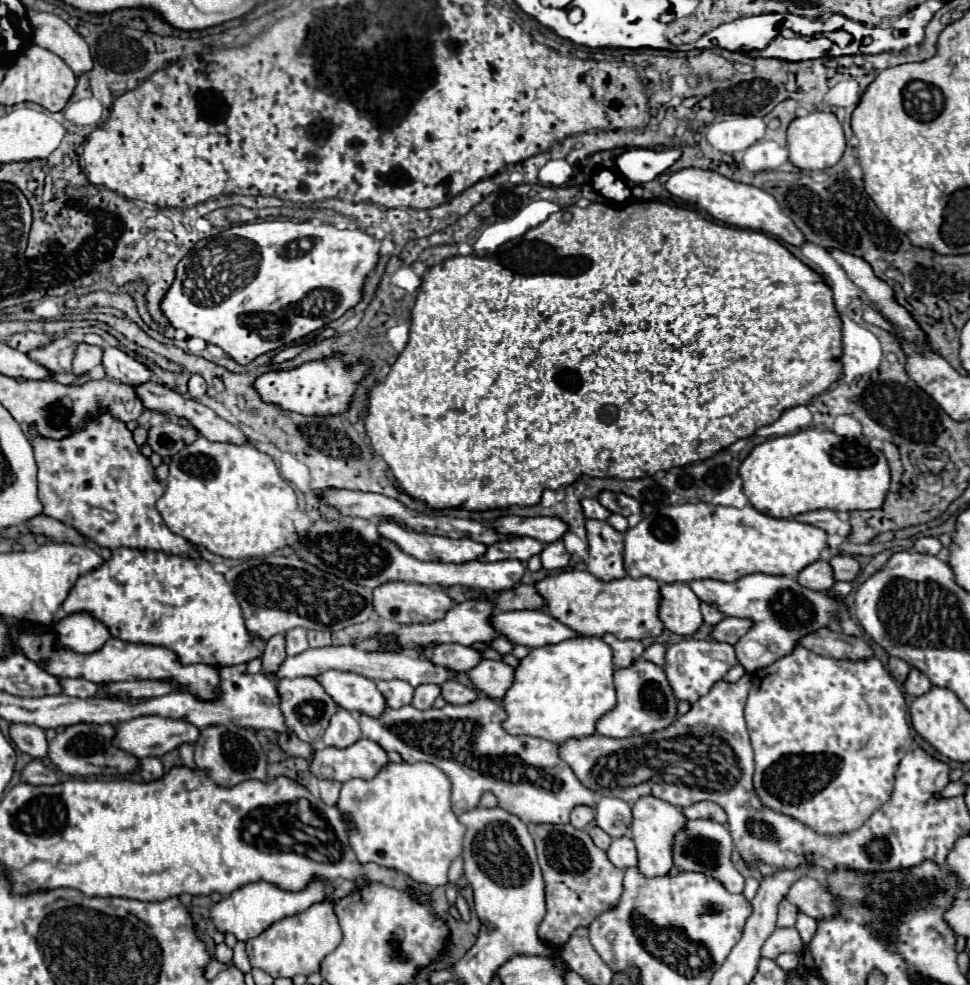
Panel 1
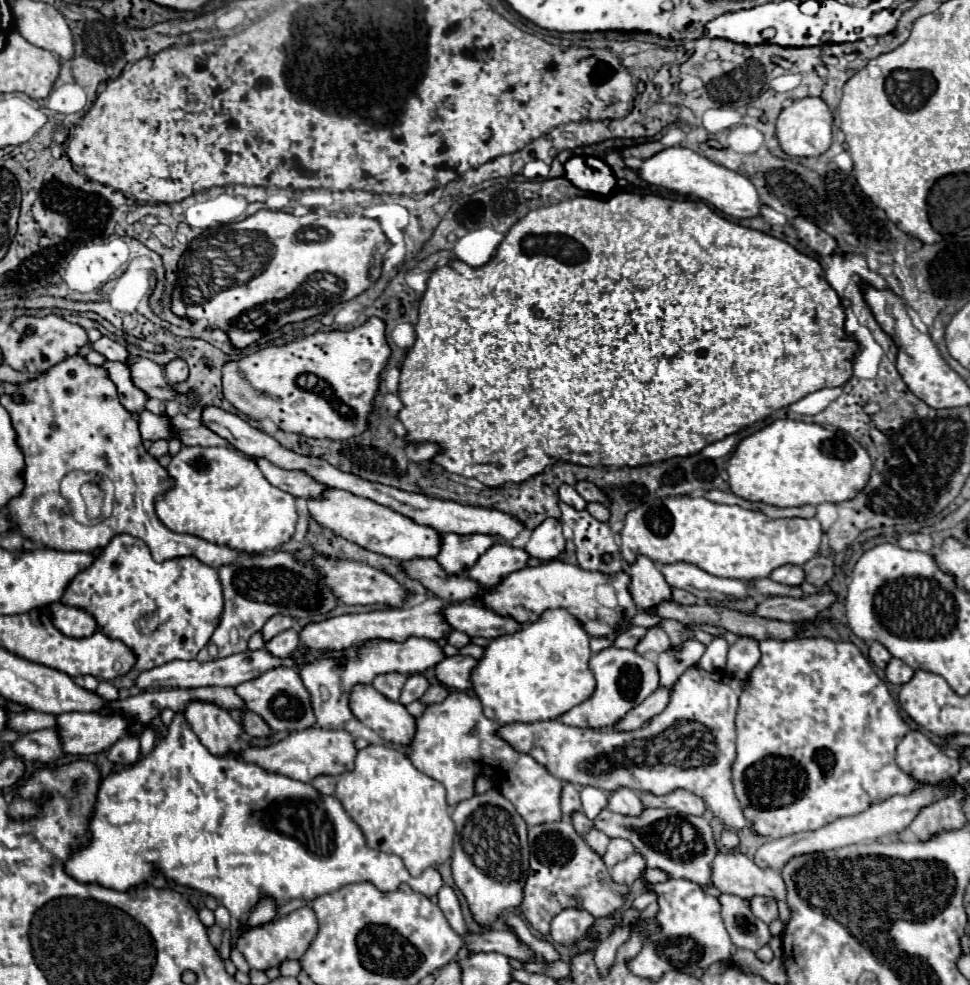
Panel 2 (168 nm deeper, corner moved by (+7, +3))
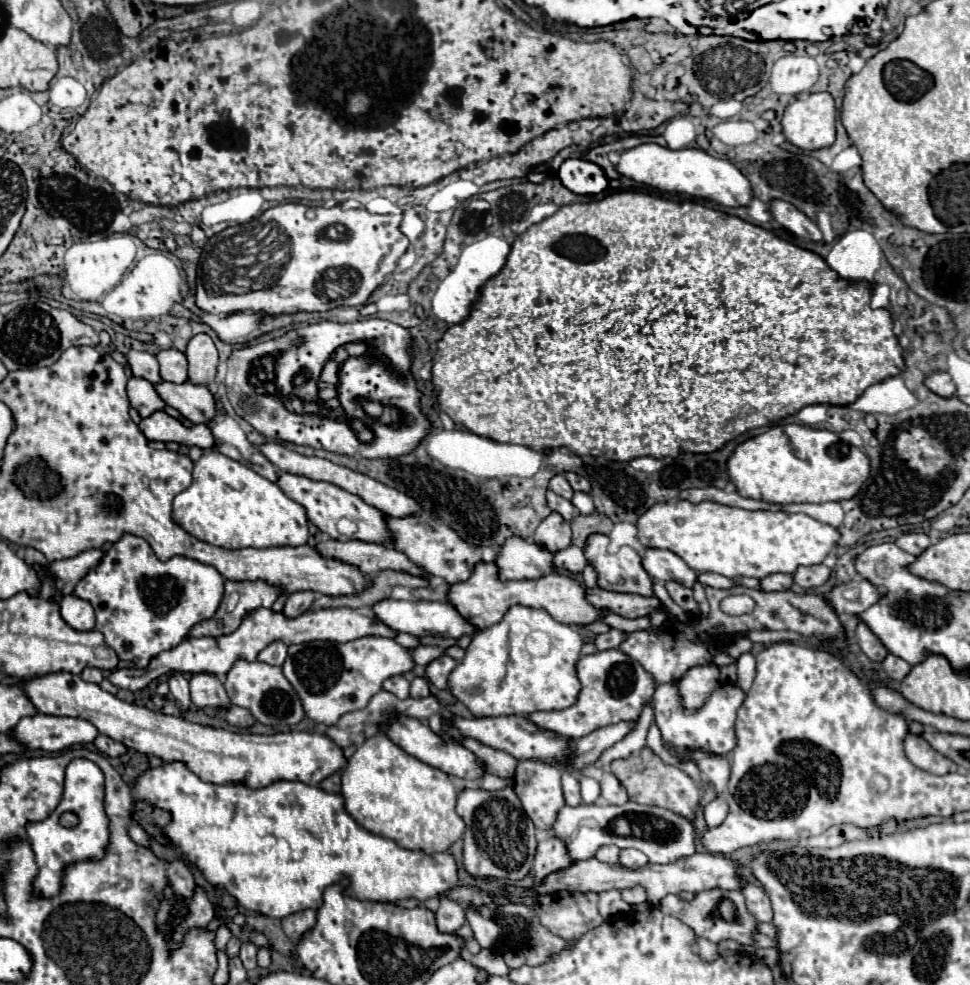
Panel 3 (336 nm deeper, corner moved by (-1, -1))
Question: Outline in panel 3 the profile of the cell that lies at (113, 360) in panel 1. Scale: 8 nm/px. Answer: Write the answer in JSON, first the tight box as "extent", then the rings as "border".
{"extent":[156,380,216,424],"border":[[[190,380],[182,384],[156,384],[160,398],[176,408],[192,424],[208,424],[216,416],[216,400],[206,386],[196,386]]]}

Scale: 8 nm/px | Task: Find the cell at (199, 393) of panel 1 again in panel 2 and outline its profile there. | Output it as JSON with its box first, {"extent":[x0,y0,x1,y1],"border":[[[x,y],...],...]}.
{"extent":[166,360,188,384],"border":[[[174,360],[172,364],[168,364],[168,370],[166,370],[166,378],[170,384],[178,384],[178,382],[184,382],[188,378],[188,366],[184,360]]]}

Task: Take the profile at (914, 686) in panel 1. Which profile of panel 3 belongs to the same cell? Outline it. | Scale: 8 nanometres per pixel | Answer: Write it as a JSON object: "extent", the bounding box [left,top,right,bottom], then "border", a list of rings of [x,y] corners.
{"extent":[882,654,912,682],"border":[[[888,654],[886,660],[882,660],[882,670],[884,670],[892,680],[896,680],[896,682],[900,682],[900,680],[910,672],[910,668],[912,668],[912,666],[910,666],[906,660],[902,660],[902,658],[894,656],[894,654]]]}

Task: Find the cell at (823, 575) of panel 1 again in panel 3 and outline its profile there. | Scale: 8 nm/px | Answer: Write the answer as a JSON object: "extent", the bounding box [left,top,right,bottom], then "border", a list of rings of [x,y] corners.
{"extent":[760,574,792,592],"border":[[[770,574],[760,580],[760,588],[764,592],[778,592],[778,590],[788,590],[792,586],[792,576],[788,574]]]}

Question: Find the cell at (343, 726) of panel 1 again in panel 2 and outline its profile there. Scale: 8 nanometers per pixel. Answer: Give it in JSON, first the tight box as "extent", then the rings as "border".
{"extent":[300,638,446,730],"border":[[[408,638],[406,642],[386,642],[386,640],[372,640],[362,648],[350,648],[350,658],[344,660],[320,660],[312,664],[300,666],[300,676],[306,690],[312,694],[312,706],[316,714],[316,726],[324,730],[338,730],[344,728],[354,716],[348,708],[348,694],[354,684],[372,684],[374,676],[386,672],[400,672],[400,674],[420,674],[428,668],[434,668],[438,660],[444,660],[446,654],[442,646],[434,640],[426,638]]]}

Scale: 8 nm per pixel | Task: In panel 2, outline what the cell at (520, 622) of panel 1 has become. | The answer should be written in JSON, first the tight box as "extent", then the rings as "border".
{"extent":[444,604,522,638],"border":[[[448,604],[444,610],[448,624],[454,630],[466,632],[468,636],[494,638],[504,636],[506,632],[518,632],[522,624],[518,620],[506,620],[506,616],[494,616],[490,608],[482,608],[482,604]]]}

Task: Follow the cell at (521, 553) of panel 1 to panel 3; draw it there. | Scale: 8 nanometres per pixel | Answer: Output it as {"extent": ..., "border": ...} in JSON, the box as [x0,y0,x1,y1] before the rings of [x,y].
{"extent":[386,514,498,584],"border":[[[428,514],[404,516],[404,518],[386,516],[386,520],[390,520],[390,536],[394,536],[394,544],[390,544],[390,546],[394,546],[398,552],[406,554],[414,564],[422,566],[428,574],[446,578],[448,584],[468,580],[476,562],[480,562],[480,560],[494,562],[498,558],[498,550],[488,548],[488,546],[472,546],[472,544],[464,542],[462,538],[458,538],[458,534],[452,528],[448,528],[446,524],[442,524],[436,518],[430,518]]]}

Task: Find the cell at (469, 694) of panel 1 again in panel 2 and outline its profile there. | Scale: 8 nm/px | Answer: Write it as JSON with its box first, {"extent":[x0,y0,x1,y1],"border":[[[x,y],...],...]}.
{"extent":[420,684,450,706],"border":[[[434,684],[434,686],[430,686],[428,690],[426,690],[426,694],[420,698],[426,706],[430,706],[430,704],[438,704],[438,702],[442,702],[442,700],[446,700],[446,696],[450,694],[450,690],[444,686],[444,684]]]}

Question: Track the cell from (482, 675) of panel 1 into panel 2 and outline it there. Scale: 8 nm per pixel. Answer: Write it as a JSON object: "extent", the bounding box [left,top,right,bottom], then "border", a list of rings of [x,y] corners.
{"extent":[436,654,478,692],"border":[[[458,654],[458,656],[452,656],[452,658],[444,658],[436,666],[436,676],[448,688],[470,692],[472,690],[470,672],[474,670],[474,664],[478,664],[478,660],[472,658],[472,656]]]}

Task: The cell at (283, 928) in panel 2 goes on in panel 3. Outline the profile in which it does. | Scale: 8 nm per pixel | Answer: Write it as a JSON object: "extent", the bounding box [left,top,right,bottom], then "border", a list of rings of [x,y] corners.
{"extent":[282,908,316,942],"border":[[[310,908],[308,910],[302,910],[302,912],[294,912],[294,914],[282,918],[282,930],[284,930],[284,934],[292,942],[298,942],[300,936],[306,930],[310,930],[314,924],[316,924],[316,912],[310,910]]]}

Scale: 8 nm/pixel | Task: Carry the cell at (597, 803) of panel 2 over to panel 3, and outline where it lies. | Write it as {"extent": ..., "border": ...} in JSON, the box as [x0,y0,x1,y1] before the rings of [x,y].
{"extent":[580,776,600,804],"border":[[[584,776],[584,778],[580,780],[580,794],[582,794],[582,802],[592,804],[592,802],[600,796],[600,786],[598,786],[598,782],[596,782],[594,778]]]}

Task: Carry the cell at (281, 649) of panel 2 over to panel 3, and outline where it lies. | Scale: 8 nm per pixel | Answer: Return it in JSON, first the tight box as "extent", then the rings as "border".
{"extent":[258,642,288,666],"border":[[[284,642],[268,644],[268,646],[258,654],[258,660],[260,660],[260,662],[266,662],[266,664],[282,666],[282,662],[286,660],[286,650],[288,650],[288,646],[286,646]]]}

